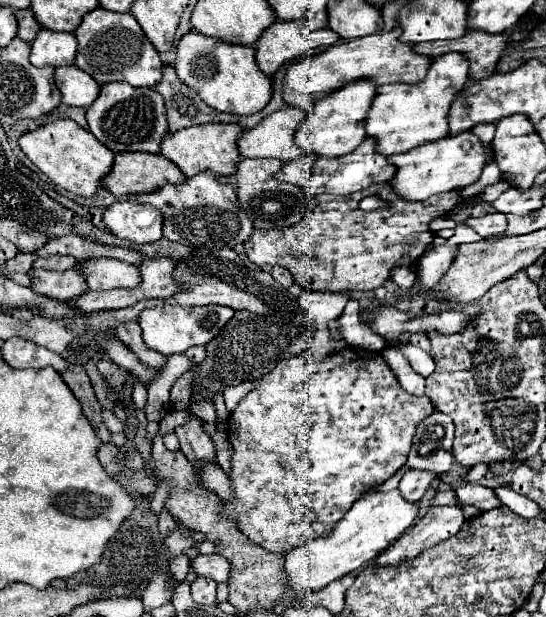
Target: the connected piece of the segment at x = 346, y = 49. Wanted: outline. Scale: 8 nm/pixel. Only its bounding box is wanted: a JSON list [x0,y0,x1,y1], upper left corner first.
[284,25,432,111]

